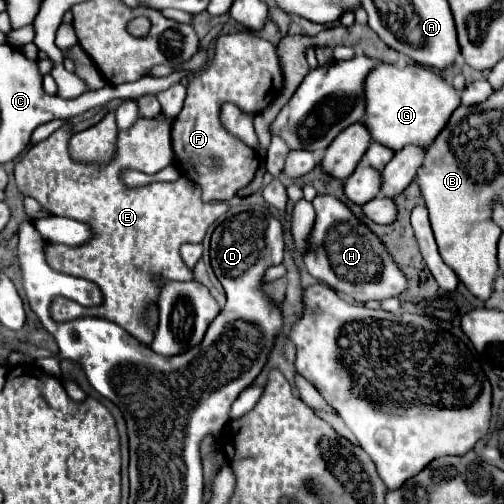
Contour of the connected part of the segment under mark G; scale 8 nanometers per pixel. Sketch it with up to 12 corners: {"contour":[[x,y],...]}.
{"contour":[[376,64],[362,124],[428,150],[460,94],[424,66]]}

